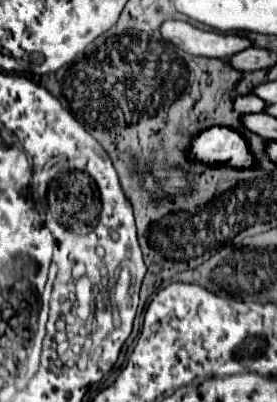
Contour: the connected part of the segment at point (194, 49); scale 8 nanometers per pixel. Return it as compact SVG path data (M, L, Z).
M166 20L162 24L162 36L188 54L208 58L230 58L252 46L246 36L206 32L180 20Z

